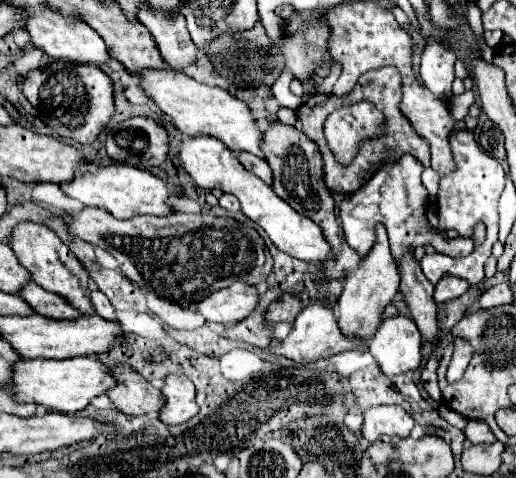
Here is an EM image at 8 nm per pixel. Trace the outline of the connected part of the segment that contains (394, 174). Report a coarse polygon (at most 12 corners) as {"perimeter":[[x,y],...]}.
{"perimeter":[[384,164],[340,202],[364,258],[384,224],[394,260],[416,246],[460,258],[470,238],[426,232],[422,164]]}

